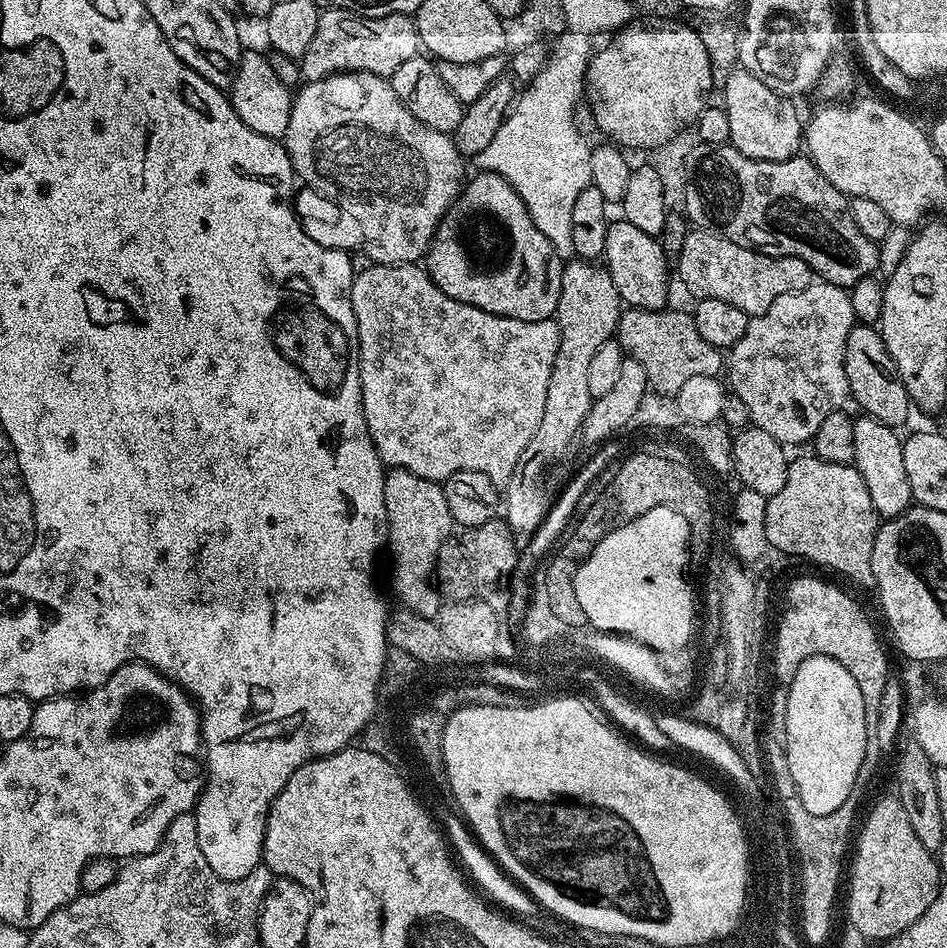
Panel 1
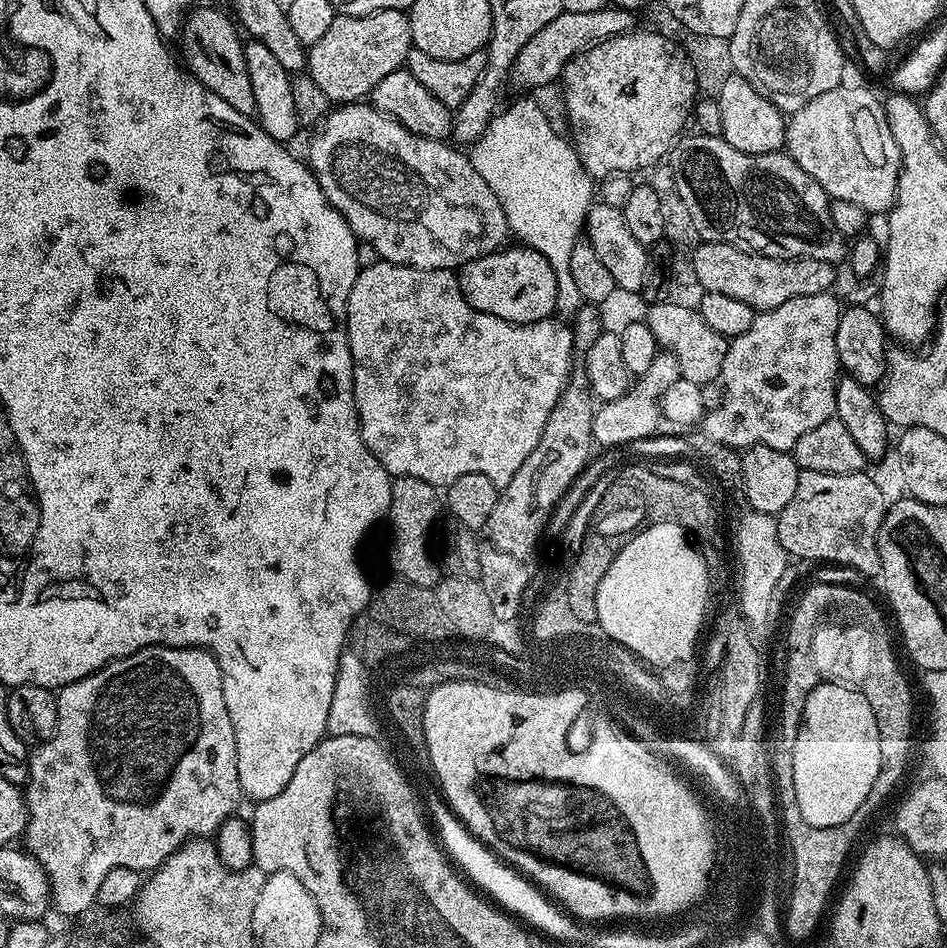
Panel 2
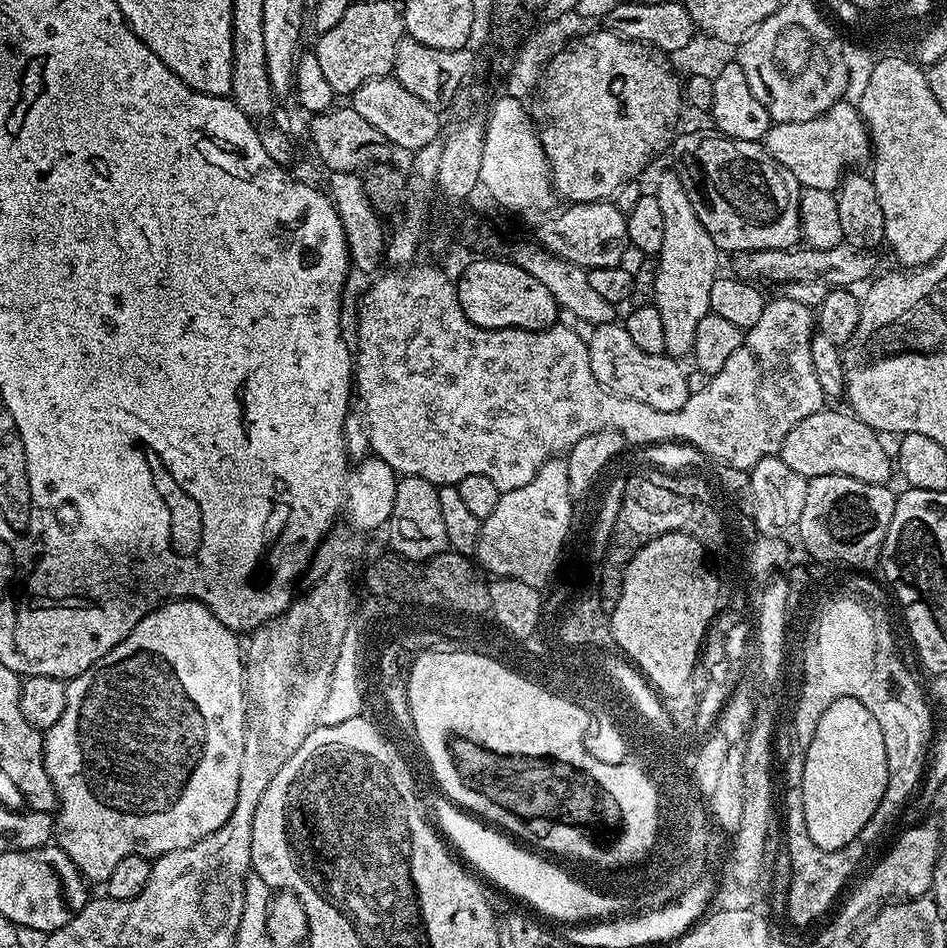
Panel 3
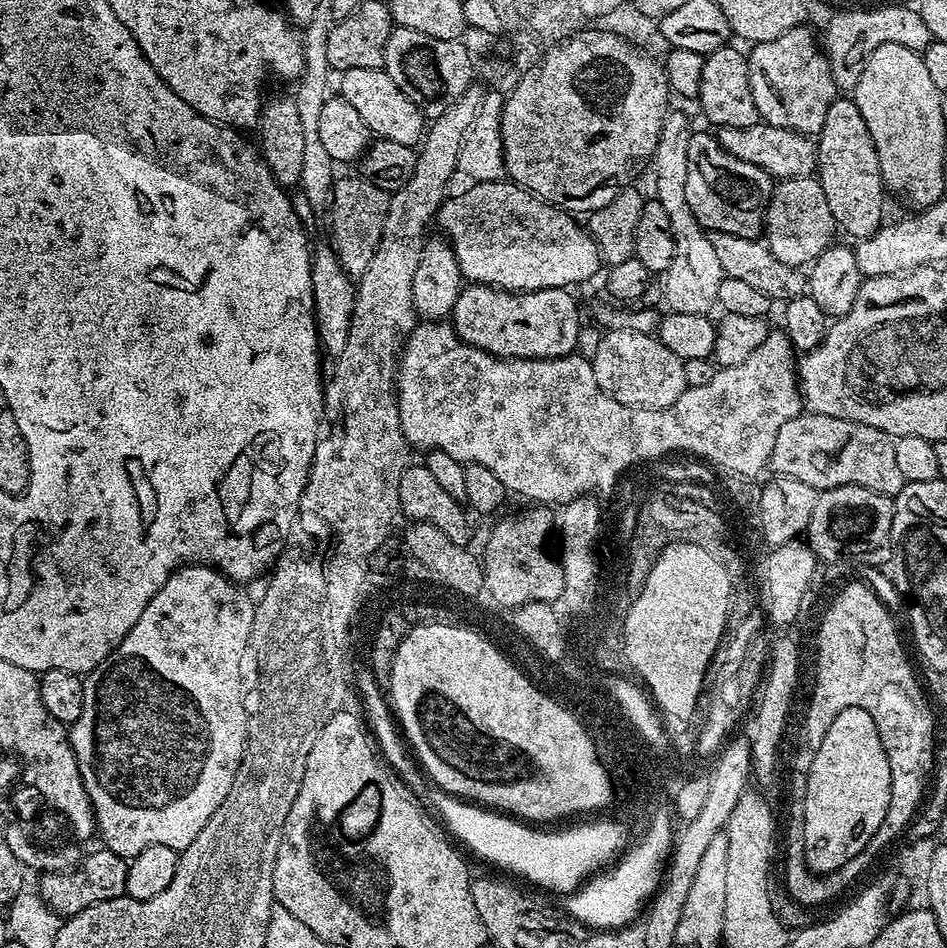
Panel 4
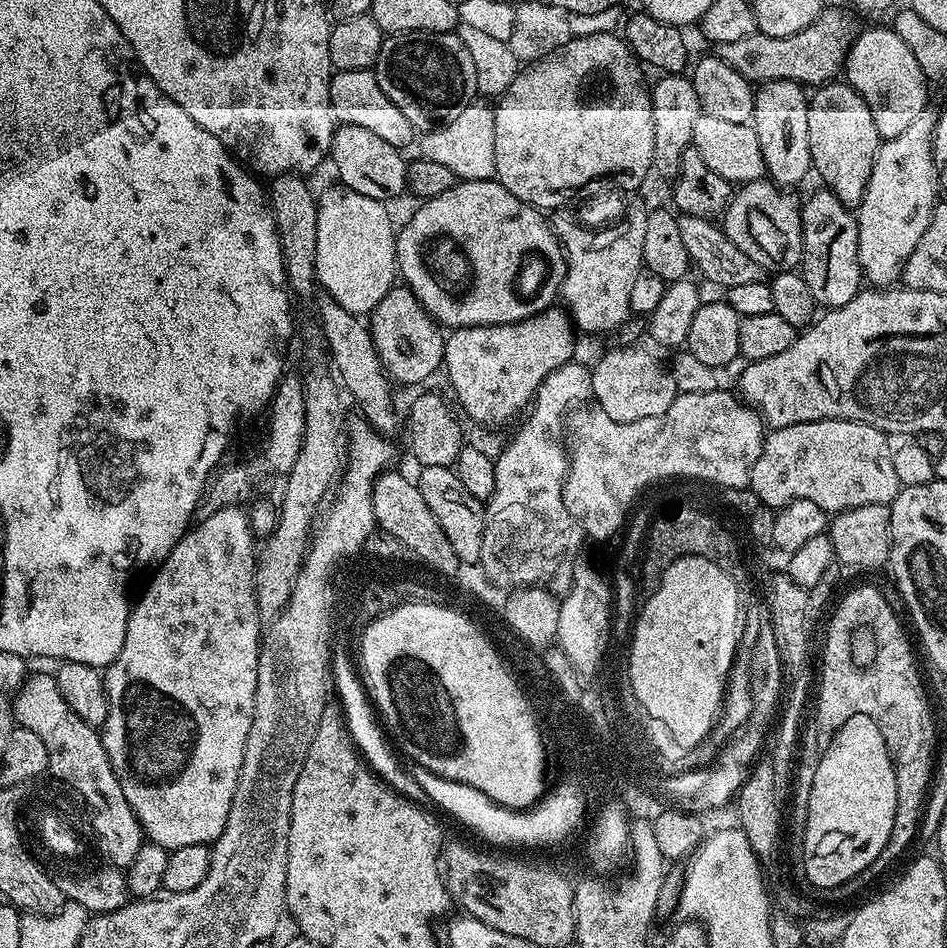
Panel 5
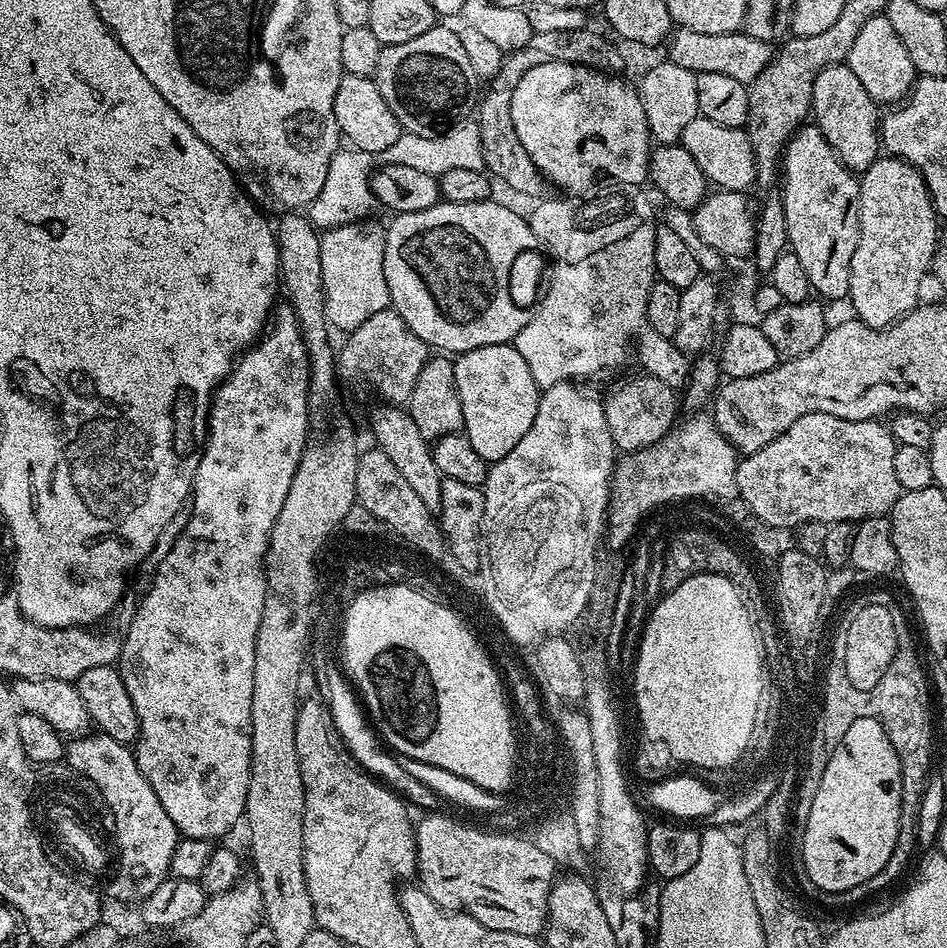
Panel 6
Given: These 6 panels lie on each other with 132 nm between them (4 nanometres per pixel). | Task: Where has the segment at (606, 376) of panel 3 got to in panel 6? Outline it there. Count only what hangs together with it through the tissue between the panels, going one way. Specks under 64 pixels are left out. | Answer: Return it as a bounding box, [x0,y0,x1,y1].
[603,374,678,453]

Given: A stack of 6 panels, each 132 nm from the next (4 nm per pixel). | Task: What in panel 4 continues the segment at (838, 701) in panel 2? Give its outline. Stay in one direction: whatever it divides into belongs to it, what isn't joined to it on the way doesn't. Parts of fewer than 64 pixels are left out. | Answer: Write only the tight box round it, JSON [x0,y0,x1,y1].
[802,712,892,874]

